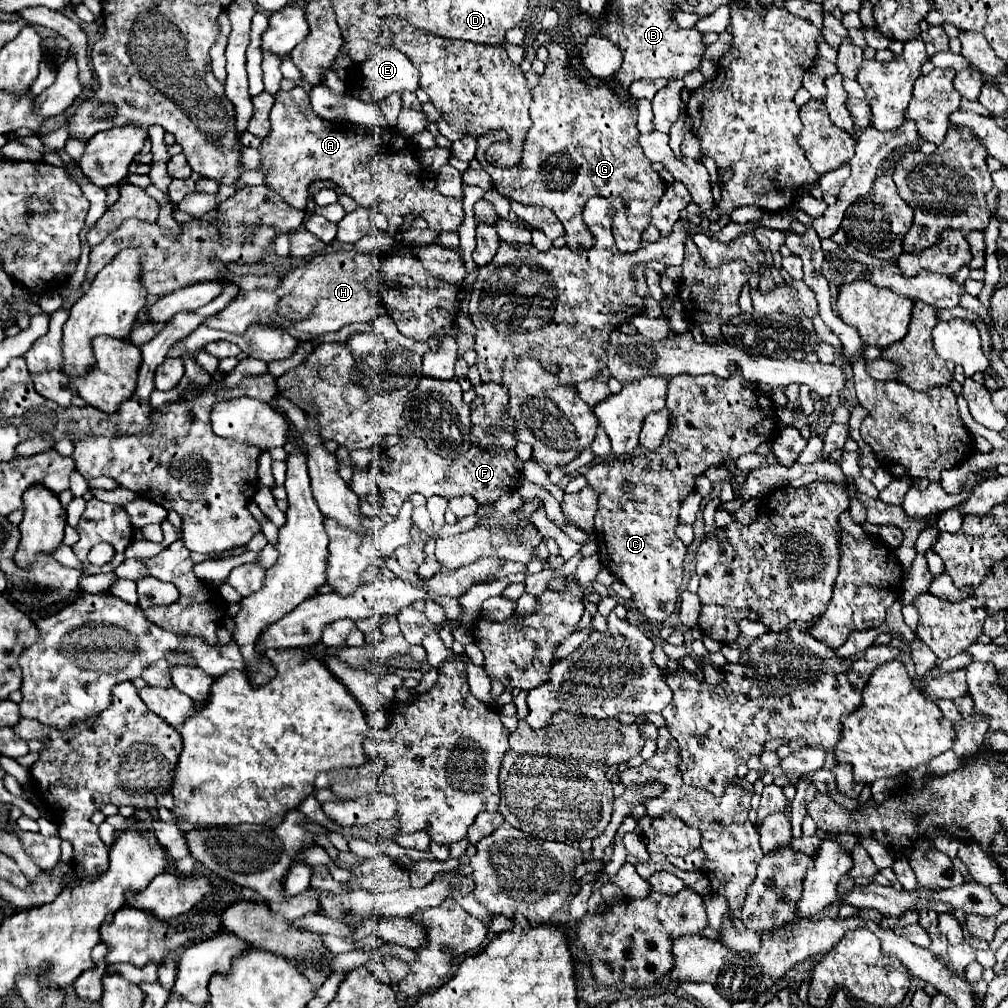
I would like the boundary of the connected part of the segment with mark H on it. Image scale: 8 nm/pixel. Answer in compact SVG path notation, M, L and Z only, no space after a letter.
M339 249L335 253L317 255L307 265L285 275L281 285L273 291L255 289L239 293L227 309L205 319L205 325L241 335L249 325L261 323L279 327L297 341L309 341L321 333L339 331L351 323L373 323L375 317L387 315L381 299L367 285L367 281L379 271L379 263L379 255L359 253L355 249Z

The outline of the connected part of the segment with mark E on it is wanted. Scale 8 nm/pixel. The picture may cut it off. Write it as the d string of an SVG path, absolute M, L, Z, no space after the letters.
M395 47L377 49L361 67L359 67L365 85L373 91L375 99L385 99L391 93L417 91L419 71Z

